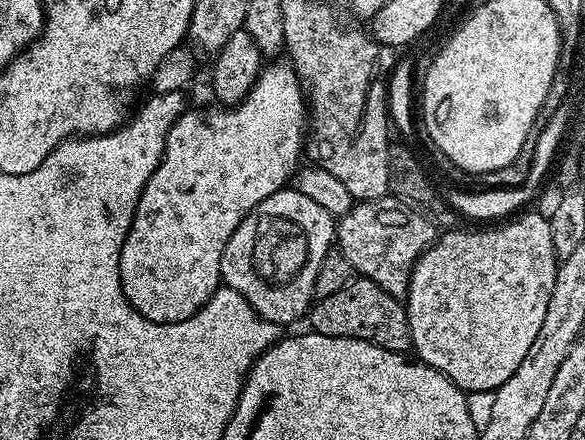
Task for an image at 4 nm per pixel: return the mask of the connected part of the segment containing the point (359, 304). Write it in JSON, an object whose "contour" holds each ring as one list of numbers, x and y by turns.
{"contour":[[355,277,332,297,317,300,308,312,313,334,328,337,352,337,363,339,372,345,380,345,389,351,406,353,411,350,410,326,403,300,392,297,380,289,371,279]]}

